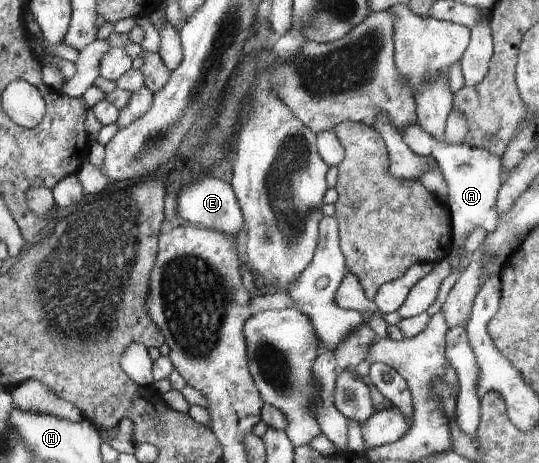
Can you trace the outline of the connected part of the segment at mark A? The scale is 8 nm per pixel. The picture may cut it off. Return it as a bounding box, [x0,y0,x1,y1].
[403,122,503,246]

